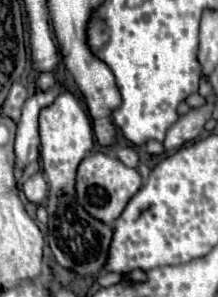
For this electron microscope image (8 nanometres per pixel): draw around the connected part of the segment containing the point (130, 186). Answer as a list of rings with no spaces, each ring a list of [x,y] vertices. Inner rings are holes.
[[[95,152],[95,154],[89,154],[87,158],[83,158],[83,162],[79,164],[79,170],[77,170],[77,178],[75,178],[77,202],[87,210],[87,214],[91,214],[93,218],[107,222],[107,224],[113,224],[119,218],[119,214],[127,206],[129,198],[139,188],[141,188],[139,172],[103,152]]]

